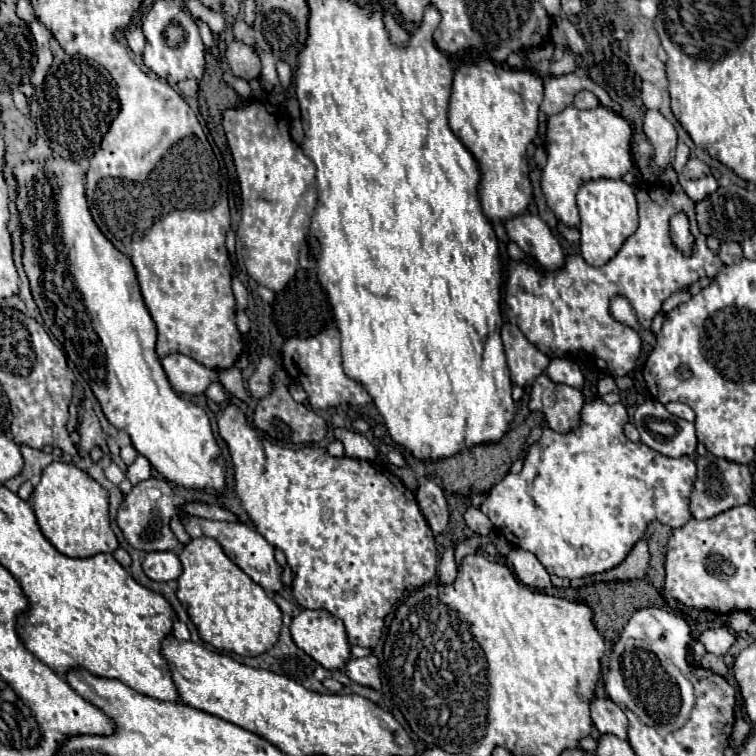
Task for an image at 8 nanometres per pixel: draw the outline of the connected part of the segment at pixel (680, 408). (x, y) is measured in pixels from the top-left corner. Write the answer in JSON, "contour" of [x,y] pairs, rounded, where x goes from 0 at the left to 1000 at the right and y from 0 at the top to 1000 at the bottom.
{"contour":[[[888,532],[880,536],[881,541],[890,549],[905,553],[911,558],[918,558],[919,548],[907,534],[899,532]]]}

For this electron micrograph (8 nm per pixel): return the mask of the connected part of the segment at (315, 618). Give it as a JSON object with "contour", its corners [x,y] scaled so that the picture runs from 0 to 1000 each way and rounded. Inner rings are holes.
{"contour":[[[399,807],[384,825],[386,847],[431,886],[452,886],[463,870],[463,852],[450,817],[434,807]]]}

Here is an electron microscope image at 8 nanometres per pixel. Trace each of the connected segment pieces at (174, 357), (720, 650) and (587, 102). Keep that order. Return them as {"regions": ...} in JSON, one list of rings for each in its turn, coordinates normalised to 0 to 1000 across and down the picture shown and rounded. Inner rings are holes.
{"regions":[[[[222,468],[212,479],[228,513],[241,521],[267,521],[280,505],[288,503],[288,495],[283,489],[262,481],[243,468]]],[[[942,831],[942,833],[934,833],[926,841],[926,847],[937,862],[942,862],[947,868],[958,868],[974,849],[974,839],[968,839],[960,831]]],[[[767,119],[767,122],[759,127],[759,140],[762,140],[765,146],[780,146],[780,143],[794,140],[794,135],[791,135],[791,130],[788,130],[783,122]]]]}

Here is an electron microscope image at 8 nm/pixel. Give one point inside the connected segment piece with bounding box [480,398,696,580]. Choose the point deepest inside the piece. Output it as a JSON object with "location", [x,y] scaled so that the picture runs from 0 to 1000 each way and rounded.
{"location":[771,660]}

